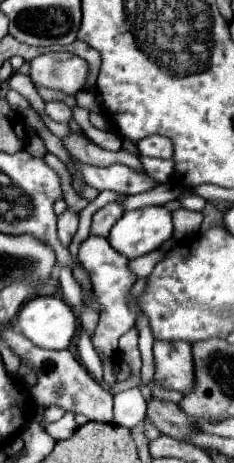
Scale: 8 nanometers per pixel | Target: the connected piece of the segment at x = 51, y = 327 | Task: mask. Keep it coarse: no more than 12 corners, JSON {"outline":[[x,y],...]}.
{"outline":[[36,296],[16,326],[36,346],[64,350],[76,316],[60,296]]}

